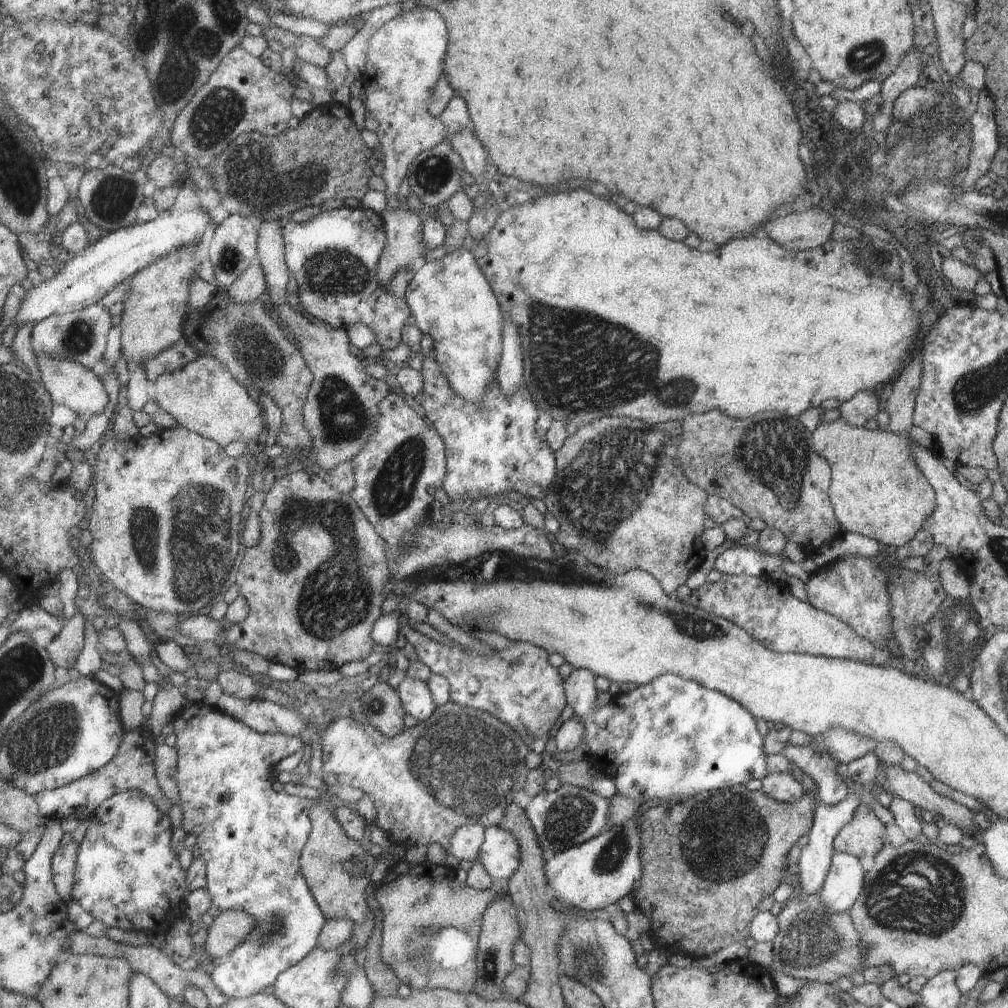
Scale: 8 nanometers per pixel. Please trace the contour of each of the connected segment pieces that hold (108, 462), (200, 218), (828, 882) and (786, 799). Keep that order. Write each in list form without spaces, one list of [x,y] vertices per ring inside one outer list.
[[[177,426],[174,429],[158,429],[150,437],[144,438],[138,434],[131,440],[125,442],[118,441],[115,438],[107,440],[98,452],[97,464],[93,467],[93,478],[95,480],[95,498],[88,522],[92,536],[91,554],[93,562],[99,568],[104,580],[117,588],[143,608],[149,608],[155,612],[170,612],[173,614],[190,614],[199,612],[201,608],[209,606],[215,602],[215,596],[223,593],[223,586],[227,582],[229,570],[237,562],[237,556],[241,554],[241,532],[243,532],[243,508],[247,506],[247,492],[249,492],[249,478],[252,472],[249,470],[249,458],[252,454],[245,454],[240,457],[233,457],[228,454],[226,449],[217,442],[209,440],[188,428]]]
[[[187,212],[183,216],[163,216],[163,218],[157,218],[155,222],[149,222],[149,224],[135,224],[132,227],[119,229],[105,235],[97,244],[87,246],[81,254],[74,256],[65,264],[63,270],[51,270],[35,278],[33,288],[22,299],[17,313],[11,318],[10,324],[21,328],[27,322],[36,322],[37,324],[43,319],[59,313],[77,312],[82,308],[99,304],[99,300],[105,298],[105,294],[113,290],[115,286],[130,280],[141,269],[172,253],[172,250],[195,243],[198,244],[199,240],[205,236],[209,224],[211,224],[211,220],[205,214]]]
[[[834,851],[831,866],[818,890],[820,903],[823,903],[826,911],[847,913],[860,895],[865,873],[856,856]]]
[[[789,772],[767,773],[760,780],[761,788],[773,802],[794,803],[803,794],[801,783]]]

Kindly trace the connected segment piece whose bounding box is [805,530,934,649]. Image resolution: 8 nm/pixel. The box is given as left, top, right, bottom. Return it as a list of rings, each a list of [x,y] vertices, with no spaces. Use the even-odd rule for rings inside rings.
[[[917,530],[913,538],[903,546],[879,545],[878,555],[869,558],[847,556],[843,560],[820,566],[810,573],[809,580],[805,584],[807,603],[812,608],[841,620],[857,636],[883,649],[886,646],[886,640],[893,639],[890,597],[888,596],[888,581],[892,574],[883,570],[880,562],[892,564],[893,568],[899,568],[899,562],[903,558],[909,558],[909,556],[925,558],[933,545],[934,540],[928,530]]]

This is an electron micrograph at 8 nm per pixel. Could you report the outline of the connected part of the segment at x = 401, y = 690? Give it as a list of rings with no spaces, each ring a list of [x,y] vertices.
[[[405,676],[399,684],[398,693],[406,712],[419,722],[429,720],[438,707],[428,683],[421,679]]]

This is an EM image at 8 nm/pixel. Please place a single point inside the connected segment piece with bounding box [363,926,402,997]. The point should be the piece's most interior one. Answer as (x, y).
(385, 983)

